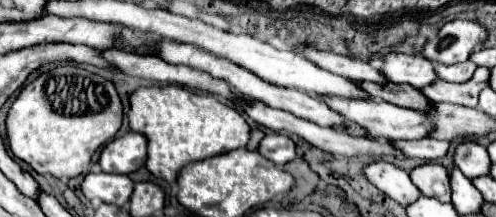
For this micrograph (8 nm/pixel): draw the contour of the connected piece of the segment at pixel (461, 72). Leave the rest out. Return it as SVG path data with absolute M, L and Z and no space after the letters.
M463 61L463 63L457 63L457 65L443 65L443 63L435 63L433 65L435 73L439 79L443 81L453 81L453 83L463 83L463 81L469 81L473 71L477 69L475 63L469 63L469 61Z

